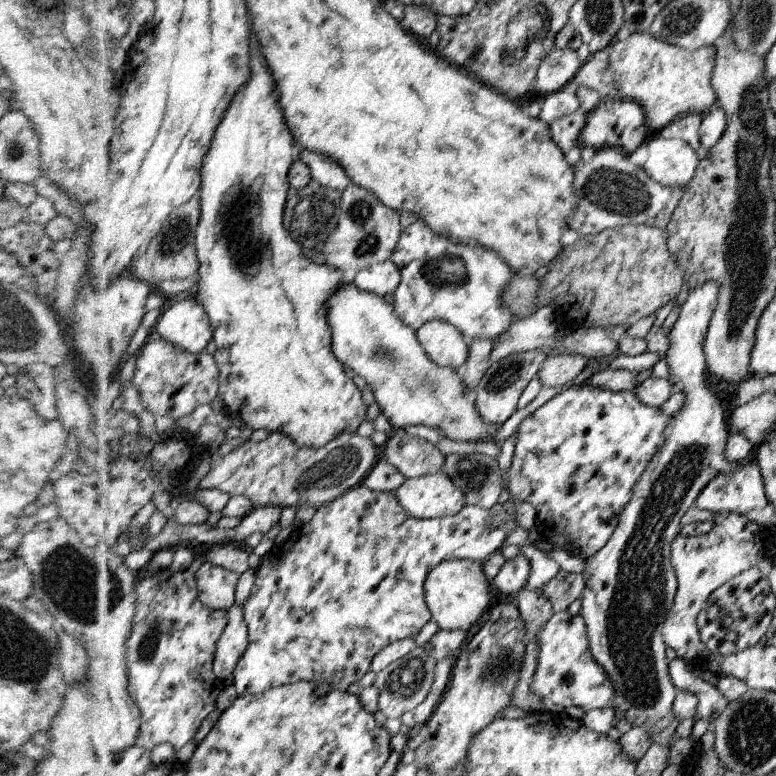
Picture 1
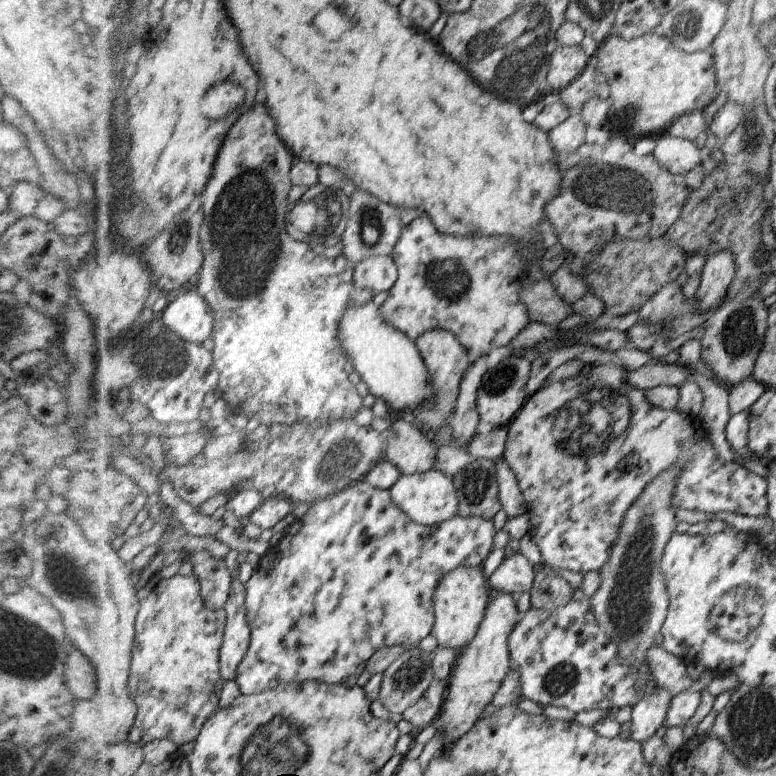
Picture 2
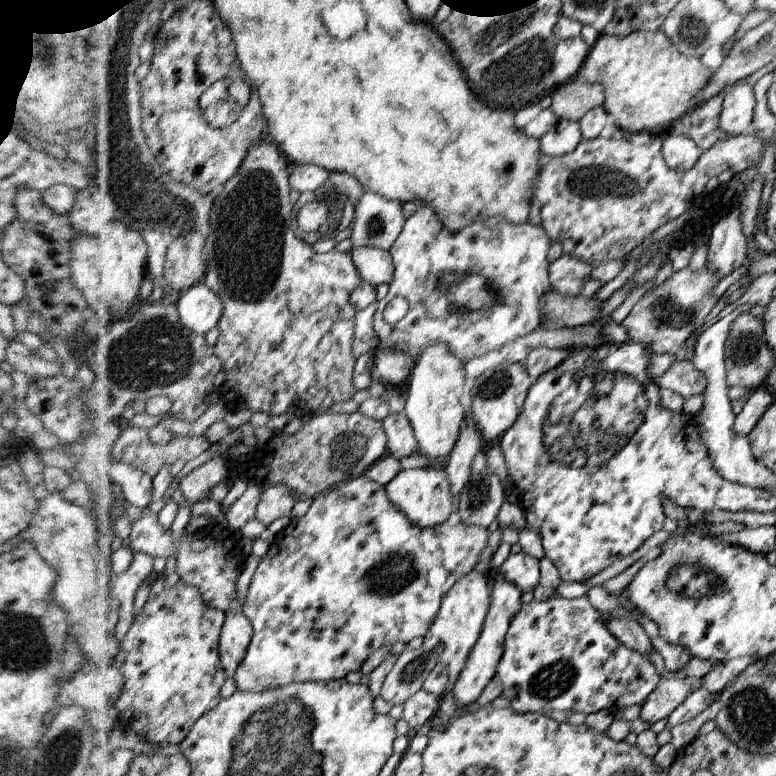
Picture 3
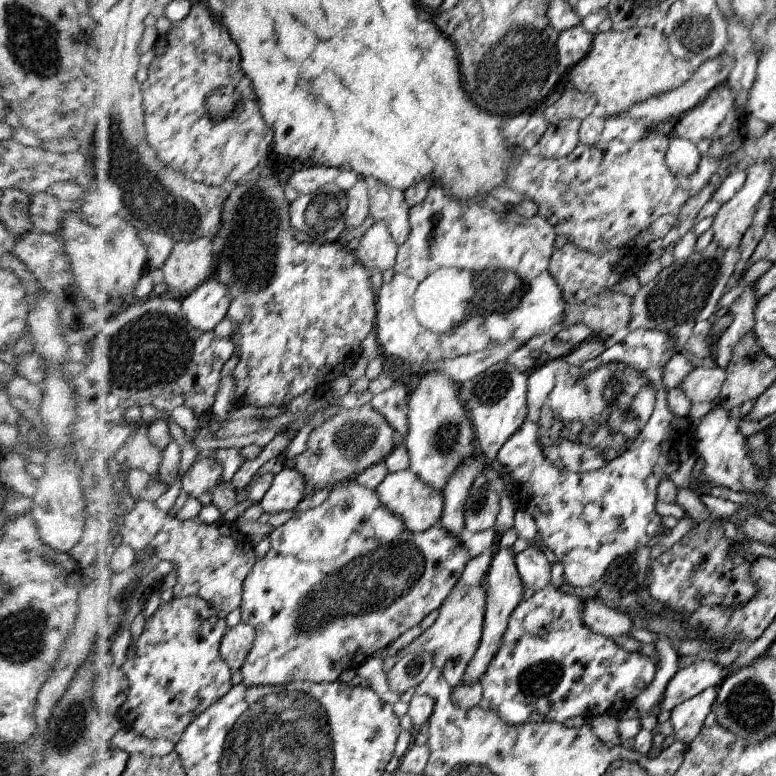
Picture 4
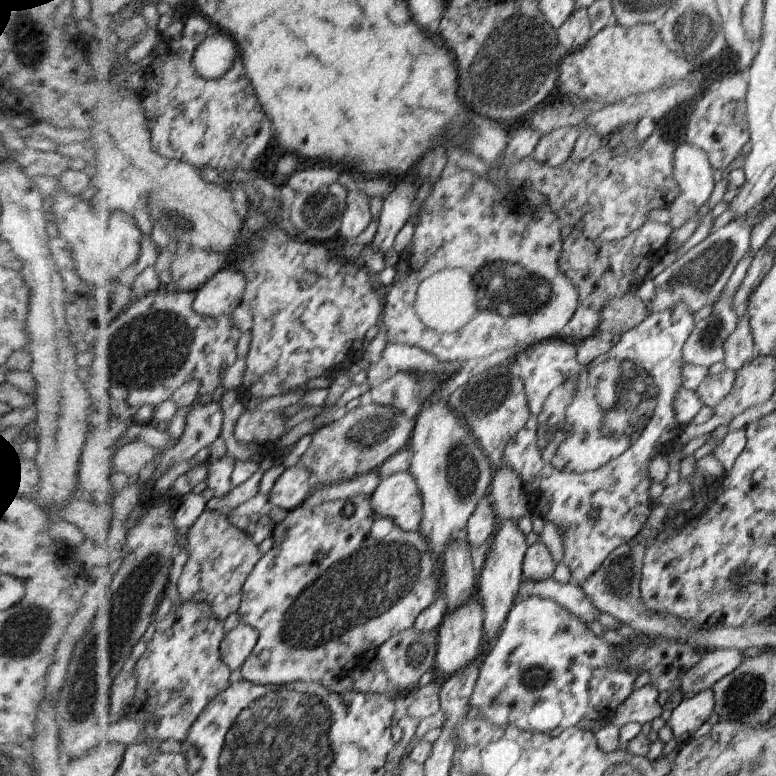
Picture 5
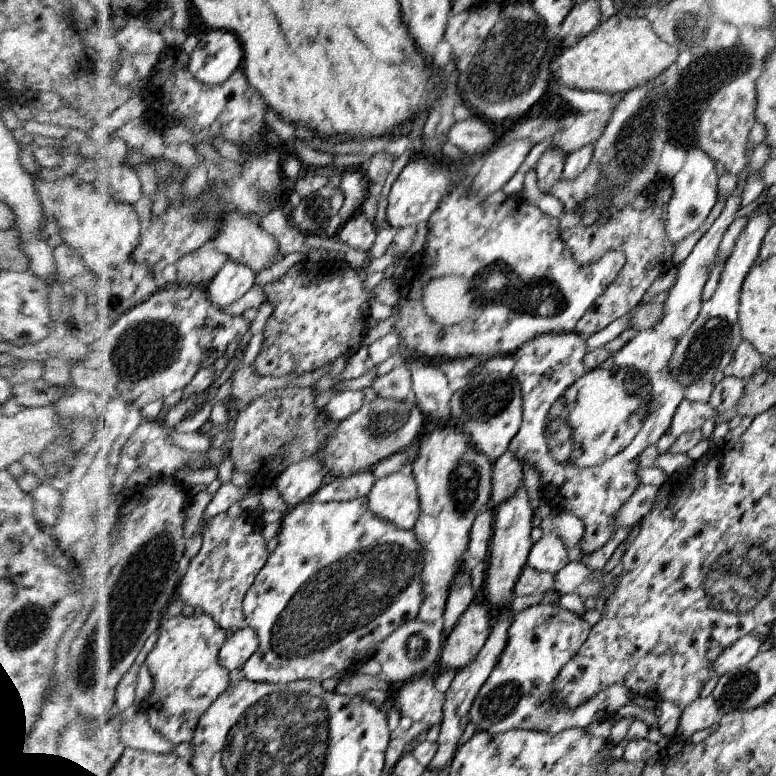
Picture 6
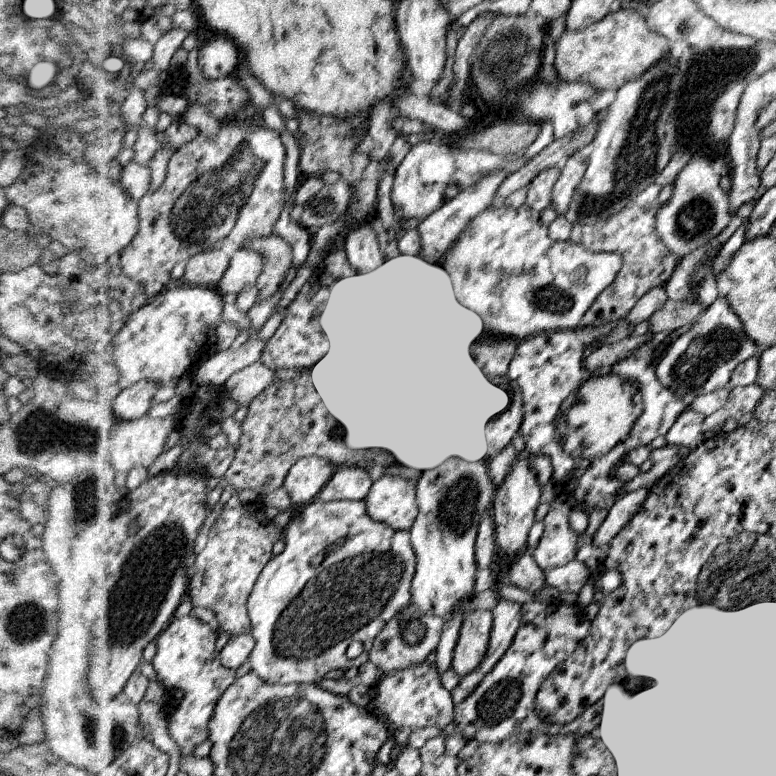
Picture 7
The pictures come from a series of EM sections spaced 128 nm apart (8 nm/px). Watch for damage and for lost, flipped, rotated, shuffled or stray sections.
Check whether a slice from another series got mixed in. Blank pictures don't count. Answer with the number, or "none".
none

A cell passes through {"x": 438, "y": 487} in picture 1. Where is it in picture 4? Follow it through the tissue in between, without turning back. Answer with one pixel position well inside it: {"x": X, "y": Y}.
{"x": 418, "y": 505}

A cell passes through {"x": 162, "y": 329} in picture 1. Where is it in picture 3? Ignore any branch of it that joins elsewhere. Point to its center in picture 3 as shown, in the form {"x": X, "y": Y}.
{"x": 203, "y": 310}

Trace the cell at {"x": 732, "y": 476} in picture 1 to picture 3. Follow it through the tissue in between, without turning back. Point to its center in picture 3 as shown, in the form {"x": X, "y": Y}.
{"x": 595, "y": 455}

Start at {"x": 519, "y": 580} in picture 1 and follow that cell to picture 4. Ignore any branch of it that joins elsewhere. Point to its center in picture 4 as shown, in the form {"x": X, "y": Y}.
{"x": 535, "y": 569}

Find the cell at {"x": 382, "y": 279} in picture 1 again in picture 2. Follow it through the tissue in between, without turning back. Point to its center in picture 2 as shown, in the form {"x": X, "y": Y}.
{"x": 380, "y": 273}

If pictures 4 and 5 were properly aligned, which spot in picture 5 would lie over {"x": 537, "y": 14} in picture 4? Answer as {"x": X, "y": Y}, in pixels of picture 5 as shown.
{"x": 537, "y": 14}

